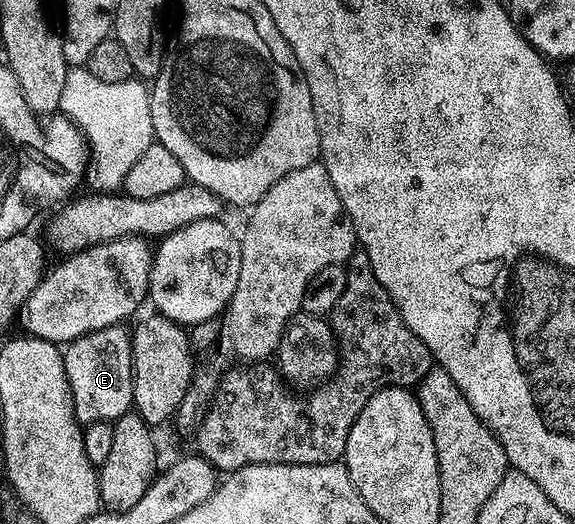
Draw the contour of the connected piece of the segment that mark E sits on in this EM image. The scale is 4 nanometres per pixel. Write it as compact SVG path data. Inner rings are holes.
M123 325L102 328L98 332L90 332L78 340L67 343L63 351L64 367L70 384L70 392L74 400L76 419L81 424L89 422L113 423L122 415L133 409L132 404L132 340L129 331Z

